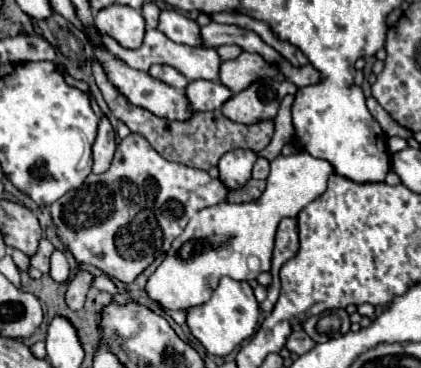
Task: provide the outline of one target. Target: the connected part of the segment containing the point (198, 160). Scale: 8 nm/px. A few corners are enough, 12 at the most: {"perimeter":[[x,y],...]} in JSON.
{"perimeter":[[93,58],[113,116],[171,162],[209,170],[233,150],[263,150],[273,120],[221,110],[157,118],[131,104]]}

